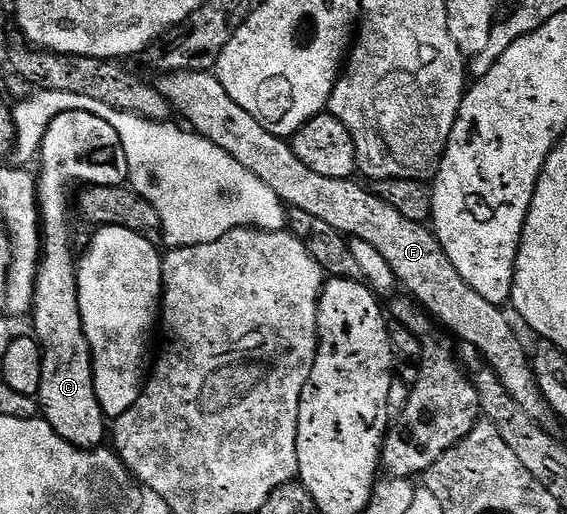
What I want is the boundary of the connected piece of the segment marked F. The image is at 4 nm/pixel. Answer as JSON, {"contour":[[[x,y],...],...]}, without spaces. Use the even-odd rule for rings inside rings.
{"contour":[[[171,71],[163,74],[159,79],[162,80],[157,80],[157,89],[170,102],[171,108],[177,114],[179,111],[191,123],[187,124],[202,138],[212,141],[212,145],[224,149],[224,153],[228,153],[236,161],[240,161],[240,165],[244,165],[244,169],[248,169],[248,173],[260,177],[260,181],[264,181],[264,185],[268,185],[268,189],[272,189],[272,193],[276,193],[276,197],[280,197],[287,208],[312,213],[312,217],[317,217],[319,221],[325,221],[327,225],[332,225],[332,229],[336,229],[341,235],[350,239],[368,241],[368,245],[373,245],[380,252],[380,257],[384,257],[384,261],[388,261],[388,265],[392,265],[392,273],[396,273],[399,284],[403,288],[406,286],[411,291],[407,292],[431,316],[437,319],[438,315],[437,322],[439,324],[442,322],[448,330],[455,331],[463,339],[461,342],[465,346],[473,347],[479,356],[483,355],[486,358],[483,359],[485,366],[493,369],[496,377],[500,377],[504,389],[508,389],[508,393],[514,398],[516,405],[520,405],[520,409],[524,409],[524,413],[528,413],[533,419],[545,420],[545,415],[548,415],[546,400],[543,399],[538,382],[534,379],[534,369],[528,358],[528,351],[526,355],[526,347],[518,340],[513,325],[506,320],[505,310],[492,305],[492,301],[484,301],[484,297],[480,297],[480,293],[476,293],[476,289],[472,289],[472,285],[468,285],[468,281],[464,281],[464,277],[460,277],[460,273],[456,273],[456,265],[452,265],[452,261],[448,261],[448,253],[444,253],[438,236],[427,224],[408,221],[408,217],[404,217],[398,210],[392,209],[392,205],[388,205],[388,201],[384,201],[379,195],[374,194],[373,190],[366,188],[365,191],[354,179],[324,177],[321,173],[308,169],[308,165],[304,165],[304,161],[300,161],[300,157],[296,157],[293,146],[283,136],[268,133],[268,129],[264,129],[264,125],[260,125],[260,121],[256,121],[256,117],[252,117],[252,113],[240,109],[240,105],[236,105],[236,101],[232,101],[232,97],[228,97],[228,89],[224,89],[224,85],[220,85],[217,74],[208,71]]]}

